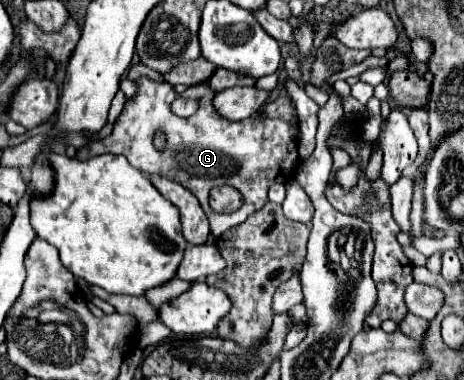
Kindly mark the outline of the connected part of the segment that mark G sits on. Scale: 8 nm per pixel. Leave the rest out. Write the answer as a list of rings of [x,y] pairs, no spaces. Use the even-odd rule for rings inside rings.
[[[148,77],[138,79],[138,95],[124,107],[122,115],[114,123],[114,131],[106,139],[92,141],[90,147],[84,147],[78,151],[78,159],[90,159],[94,155],[114,153],[124,155],[130,165],[140,169],[148,175],[162,175],[170,181],[176,181],[184,185],[188,191],[192,191],[208,221],[210,231],[214,237],[220,237],[230,227],[240,225],[246,221],[250,213],[256,209],[262,209],[268,201],[268,189],[272,183],[288,181],[294,167],[284,167],[284,161],[288,161],[290,151],[290,163],[300,163],[298,157],[298,127],[288,125],[284,119],[244,119],[244,121],[230,121],[218,115],[218,111],[212,107],[216,91],[212,91],[206,83],[204,85],[192,85],[190,87],[190,99],[198,101],[198,111],[190,119],[176,117],[170,111],[170,103],[176,99],[176,93],[172,85],[168,83],[154,83]],[[156,129],[166,131],[166,149],[164,153],[158,153],[152,145],[152,135]],[[218,185],[230,185],[236,191],[242,193],[244,203],[240,209],[236,209],[232,215],[220,215],[210,209],[208,197],[210,189]]]

